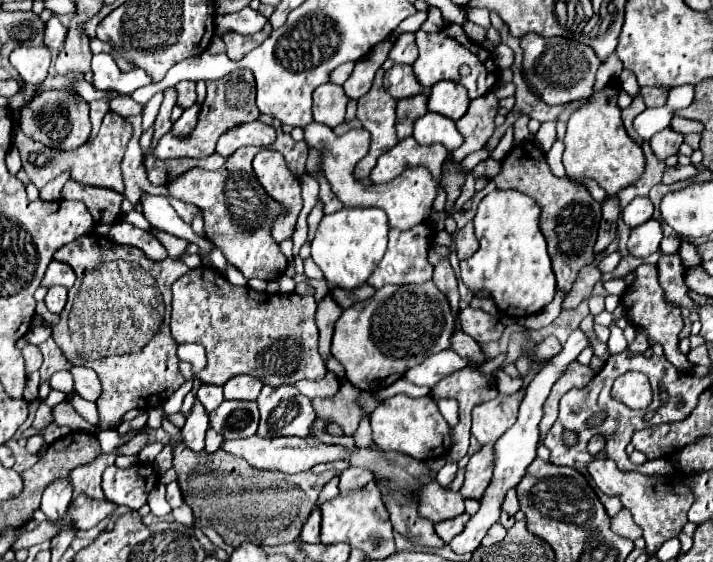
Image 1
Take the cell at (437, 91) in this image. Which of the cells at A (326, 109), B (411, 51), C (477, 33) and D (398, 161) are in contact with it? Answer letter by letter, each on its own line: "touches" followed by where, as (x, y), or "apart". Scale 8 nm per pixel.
A: apart
B: apart
C: apart
D: apart

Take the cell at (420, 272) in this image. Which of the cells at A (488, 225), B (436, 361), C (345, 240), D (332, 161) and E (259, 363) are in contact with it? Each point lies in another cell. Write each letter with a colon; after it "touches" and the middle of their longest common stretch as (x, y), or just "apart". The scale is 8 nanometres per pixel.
A: apart
B: apart
C: touches (381, 257)
D: touches (407, 229)
E: apart

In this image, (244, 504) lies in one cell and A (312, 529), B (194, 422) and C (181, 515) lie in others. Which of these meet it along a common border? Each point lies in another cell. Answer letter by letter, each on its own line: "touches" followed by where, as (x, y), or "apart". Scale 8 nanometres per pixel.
A: touches (305, 523)
B: touches (191, 449)
C: touches (189, 508)

